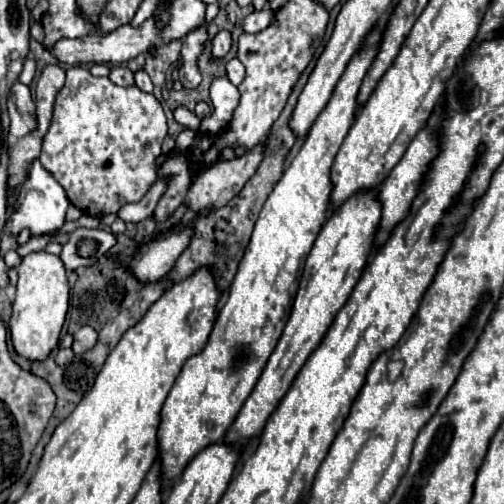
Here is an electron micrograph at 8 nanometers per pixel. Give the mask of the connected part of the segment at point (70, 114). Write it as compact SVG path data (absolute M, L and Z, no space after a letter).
M78 67L78 75L66 77L64 87L56 95L52 125L44 137L40 163L64 187L72 205L92 217L118 213L126 203L138 203L150 185L156 181L156 157L162 153L160 145L168 135L166 115L154 95L138 87L118 87L110 77L94 77L88 69Z

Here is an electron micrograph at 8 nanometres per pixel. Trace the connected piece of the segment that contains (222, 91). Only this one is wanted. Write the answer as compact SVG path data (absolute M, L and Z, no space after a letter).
M218 77L210 85L210 99L214 113L200 123L198 131L204 135L218 135L220 127L232 121L240 93L238 87L234 87L226 77Z

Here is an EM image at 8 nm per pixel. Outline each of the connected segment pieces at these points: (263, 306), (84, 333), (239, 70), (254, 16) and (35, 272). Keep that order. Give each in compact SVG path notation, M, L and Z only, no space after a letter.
M382 23L374 25L374 31L370 31L362 43L362 51L350 59L328 105L310 127L302 149L290 161L282 179L264 203L232 281L228 301L218 313L208 343L198 355L192 355L186 361L164 403L158 429L164 487L172 485L172 479L180 475L198 451L224 439L284 331L288 321L286 315L292 305L292 285L298 283L308 251L330 213L330 171L340 145L354 125L356 109L360 105L358 91L370 63L374 63L374 55L378 55L378 43L382 43Z
M80 327L80 329L74 333L74 345L72 345L72 351L74 351L76 355L88 351L90 347L94 347L96 337L98 337L98 333L96 333L92 327Z
M232 59L228 65L226 65L226 71L228 71L228 79L234 83L234 85L240 85L242 79L244 79L244 65L238 61L238 59Z
M266 5L262 11L254 11L244 19L244 31L246 33L258 33L262 29L266 29L274 19L274 11L270 11L270 7Z
M36 251L22 259L16 267L18 285L14 299L14 313L10 319L10 337L18 355L28 357L32 361L42 361L50 355L50 351L58 345L60 331L66 319L68 301L70 301L70 285L66 277L64 263L58 255Z

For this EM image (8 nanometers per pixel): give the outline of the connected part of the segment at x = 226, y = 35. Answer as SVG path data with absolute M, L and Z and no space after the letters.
M222 29L212 41L212 49L210 49L212 59L222 59L230 51L230 47L232 47L232 35L230 35L230 31Z

